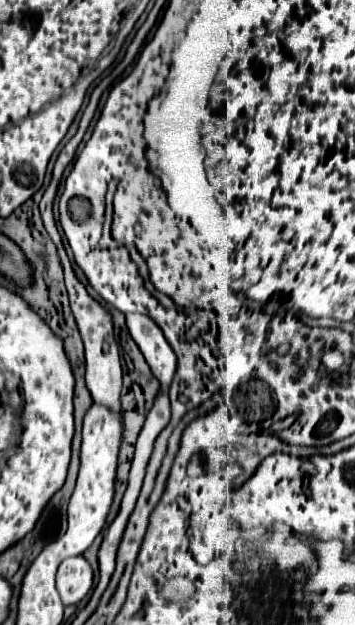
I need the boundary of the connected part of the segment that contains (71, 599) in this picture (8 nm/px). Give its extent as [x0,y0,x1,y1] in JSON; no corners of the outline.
[57,556,93,606]

